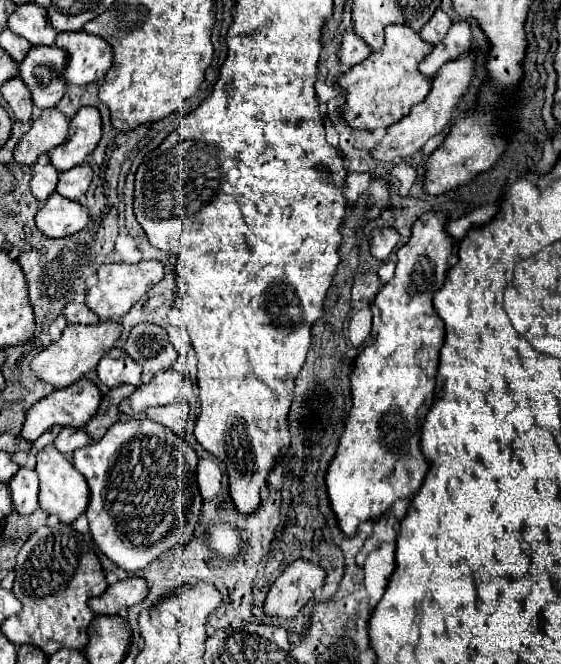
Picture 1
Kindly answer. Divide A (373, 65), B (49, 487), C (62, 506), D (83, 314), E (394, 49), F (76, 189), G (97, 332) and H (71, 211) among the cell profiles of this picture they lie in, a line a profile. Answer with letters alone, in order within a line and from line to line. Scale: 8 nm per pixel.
A E
B C
D
F
G
H

